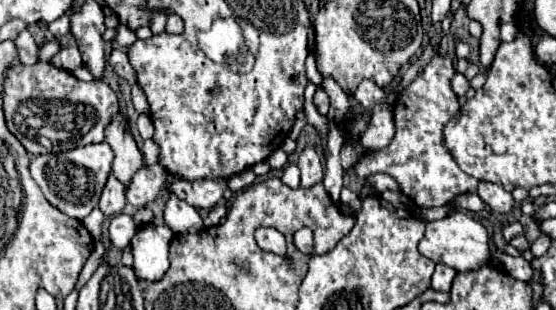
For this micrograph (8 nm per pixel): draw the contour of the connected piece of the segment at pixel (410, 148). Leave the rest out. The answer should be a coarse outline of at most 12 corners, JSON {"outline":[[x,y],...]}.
{"outline":[[433,58],[393,104],[397,132],[353,166],[385,172],[419,208],[477,192],[443,128],[459,114],[451,58]]}

